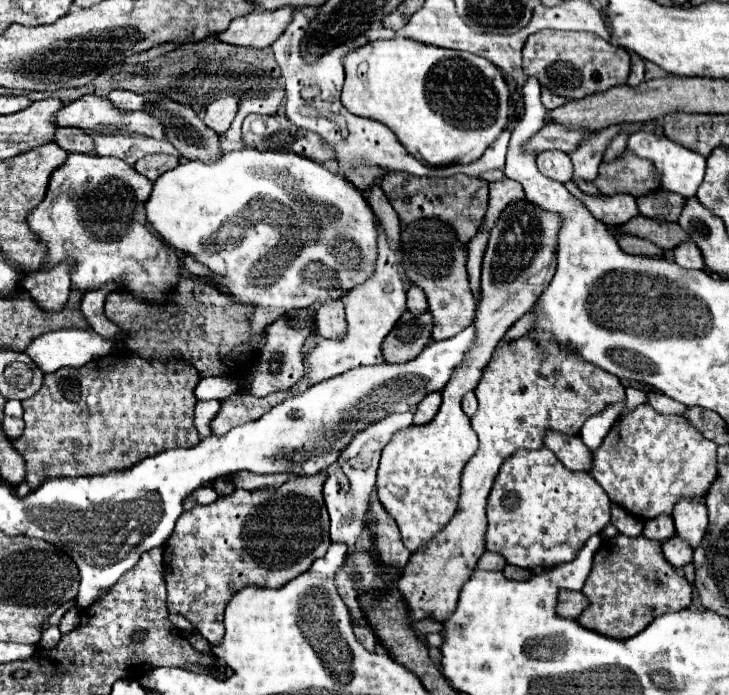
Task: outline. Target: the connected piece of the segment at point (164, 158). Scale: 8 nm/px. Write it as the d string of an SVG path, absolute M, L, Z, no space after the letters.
M152 154L152 156L144 156L144 158L140 158L136 164L134 164L134 168L142 174L142 176L146 176L148 180L158 180L164 172L168 172L168 170L172 170L172 168L176 168L178 166L178 158L176 156L168 156L168 154Z

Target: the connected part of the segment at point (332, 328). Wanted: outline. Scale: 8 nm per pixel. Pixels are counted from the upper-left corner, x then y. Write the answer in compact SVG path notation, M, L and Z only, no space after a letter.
M326 300L314 310L314 322L316 332L324 338L338 340L346 332L346 320L344 320L344 306L342 300Z

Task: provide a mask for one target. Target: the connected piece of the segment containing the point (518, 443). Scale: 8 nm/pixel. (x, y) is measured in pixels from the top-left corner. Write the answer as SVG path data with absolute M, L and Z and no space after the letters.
M542 334L540 342L526 336L508 344L500 342L474 392L480 406L470 424L478 434L480 448L462 472L458 510L424 550L412 554L404 574L396 582L414 620L432 618L446 622L454 614L458 594L486 550L486 500L504 460L518 450L542 448L542 432L546 430L576 436L586 418L626 398L624 386L616 376L602 372L576 354L560 350L548 334Z

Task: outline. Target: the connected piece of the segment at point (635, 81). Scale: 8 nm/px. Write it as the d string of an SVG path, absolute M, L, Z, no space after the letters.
M630 54L630 76L628 76L628 84L630 86L638 86L642 80L644 80L644 62L640 56L636 54Z

